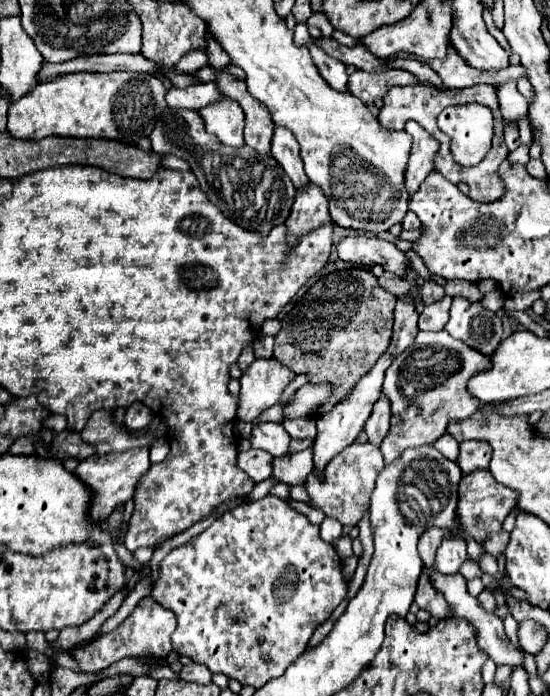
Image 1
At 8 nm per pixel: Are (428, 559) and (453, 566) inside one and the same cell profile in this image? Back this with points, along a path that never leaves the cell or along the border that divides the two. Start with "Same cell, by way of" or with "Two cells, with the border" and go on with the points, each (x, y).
Two cells, with the border (435, 567), (435, 556), (437, 555), (437, 550), (439, 549), (439, 546), (441, 546), (442, 541), (446, 537), (457, 535)

